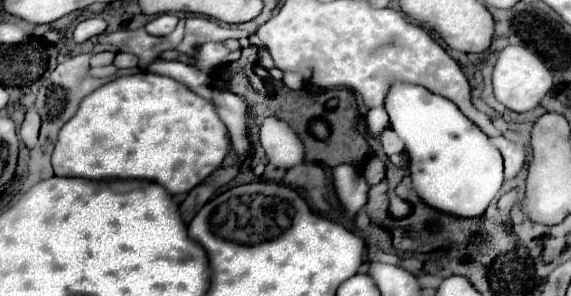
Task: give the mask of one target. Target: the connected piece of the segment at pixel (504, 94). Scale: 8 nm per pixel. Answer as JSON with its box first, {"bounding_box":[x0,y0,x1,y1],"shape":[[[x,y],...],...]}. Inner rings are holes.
{"bounding_box":[493,46,553,112],"shape":[[[507,46],[497,54],[493,68],[493,94],[495,98],[513,112],[529,112],[553,86],[553,74],[545,66],[543,58],[529,46]]]}

